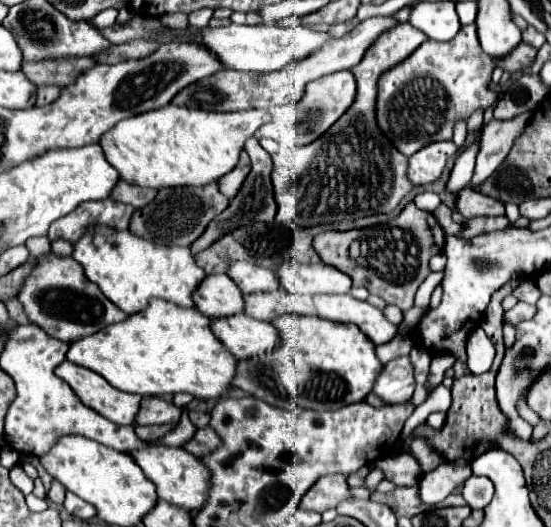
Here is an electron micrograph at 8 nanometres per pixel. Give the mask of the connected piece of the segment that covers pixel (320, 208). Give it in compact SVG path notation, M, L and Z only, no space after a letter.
M398 23L390 31L384 31L368 47L362 61L352 69L358 83L354 105L314 143L272 155L272 183L274 199L278 203L276 219L282 219L284 223L292 221L298 227L312 227L320 223L384 215L414 189L414 185L406 179L408 157L394 149L394 145L390 145L390 141L380 133L374 117L374 105L378 77L404 61L424 41L428 41L426 35L410 23Z

